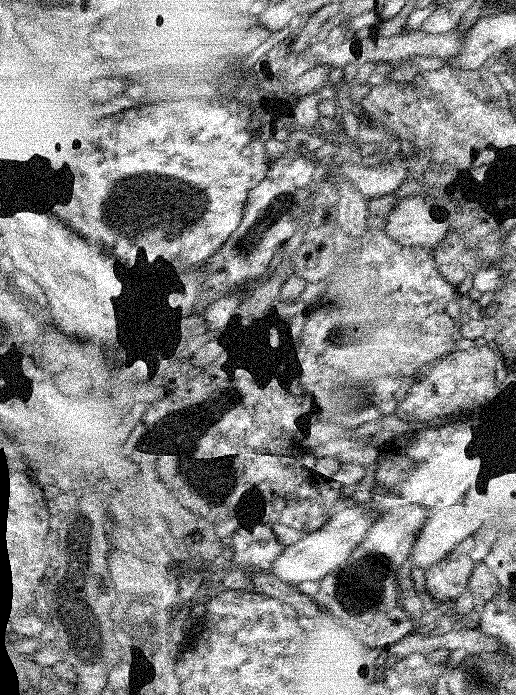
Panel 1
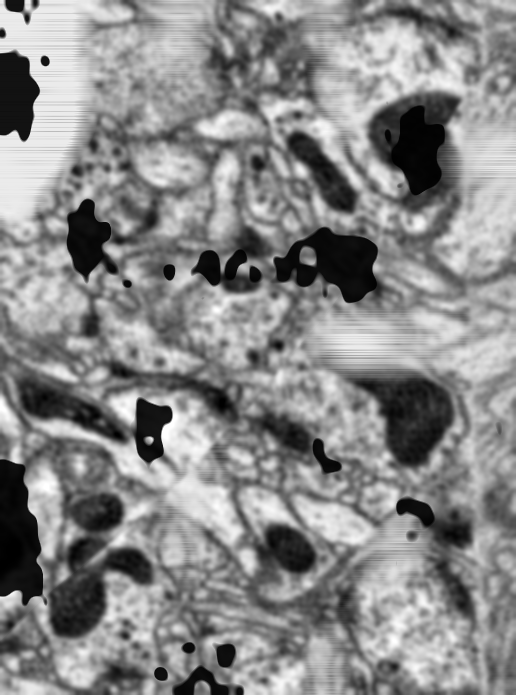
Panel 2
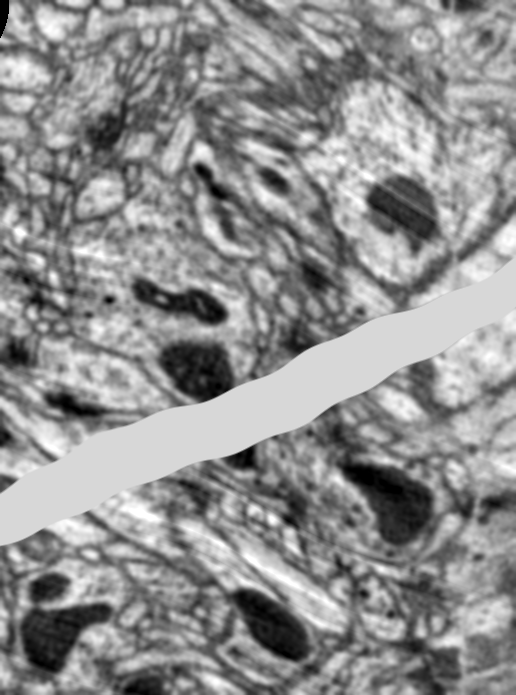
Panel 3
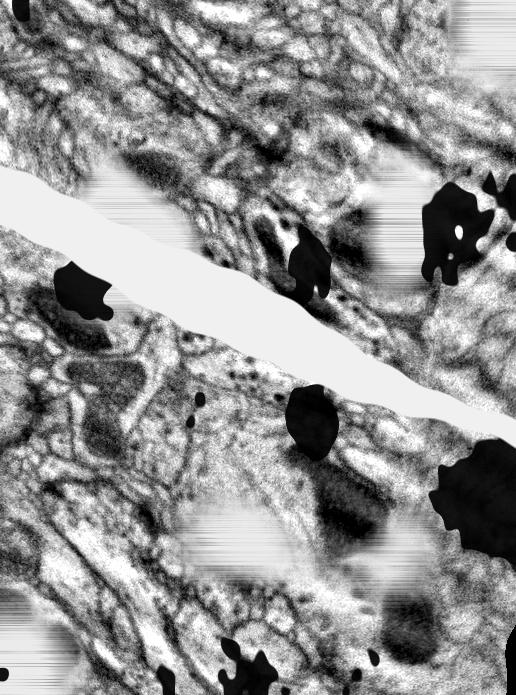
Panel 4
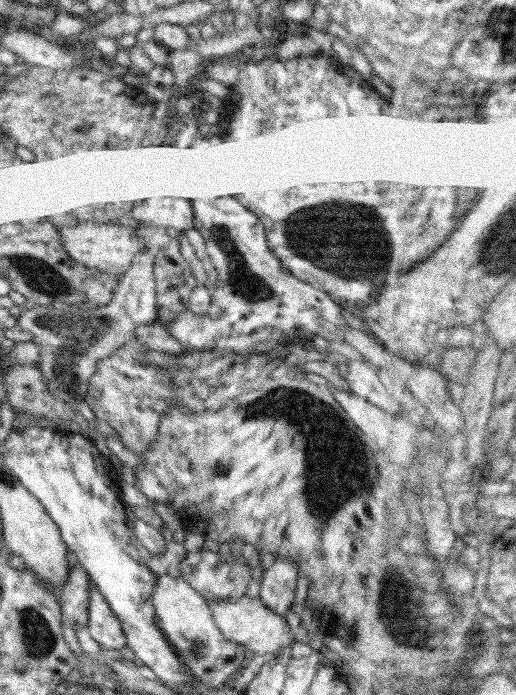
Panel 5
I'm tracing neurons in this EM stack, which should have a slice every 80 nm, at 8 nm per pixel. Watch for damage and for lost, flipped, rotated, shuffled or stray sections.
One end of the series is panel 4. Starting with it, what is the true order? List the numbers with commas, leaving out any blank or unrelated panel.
4, 5, 2, 1, 3

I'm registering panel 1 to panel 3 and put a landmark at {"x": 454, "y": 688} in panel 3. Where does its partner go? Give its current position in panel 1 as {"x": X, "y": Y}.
{"x": 172, "y": 645}

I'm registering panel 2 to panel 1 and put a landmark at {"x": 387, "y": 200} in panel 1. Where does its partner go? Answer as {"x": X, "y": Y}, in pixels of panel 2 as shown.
{"x": 189, "y": 144}

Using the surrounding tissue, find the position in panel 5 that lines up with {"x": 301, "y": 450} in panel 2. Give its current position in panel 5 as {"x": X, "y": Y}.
{"x": 209, "y": 538}

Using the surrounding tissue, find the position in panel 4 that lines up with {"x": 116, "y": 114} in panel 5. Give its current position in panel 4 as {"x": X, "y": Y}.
{"x": 160, "y": 131}

